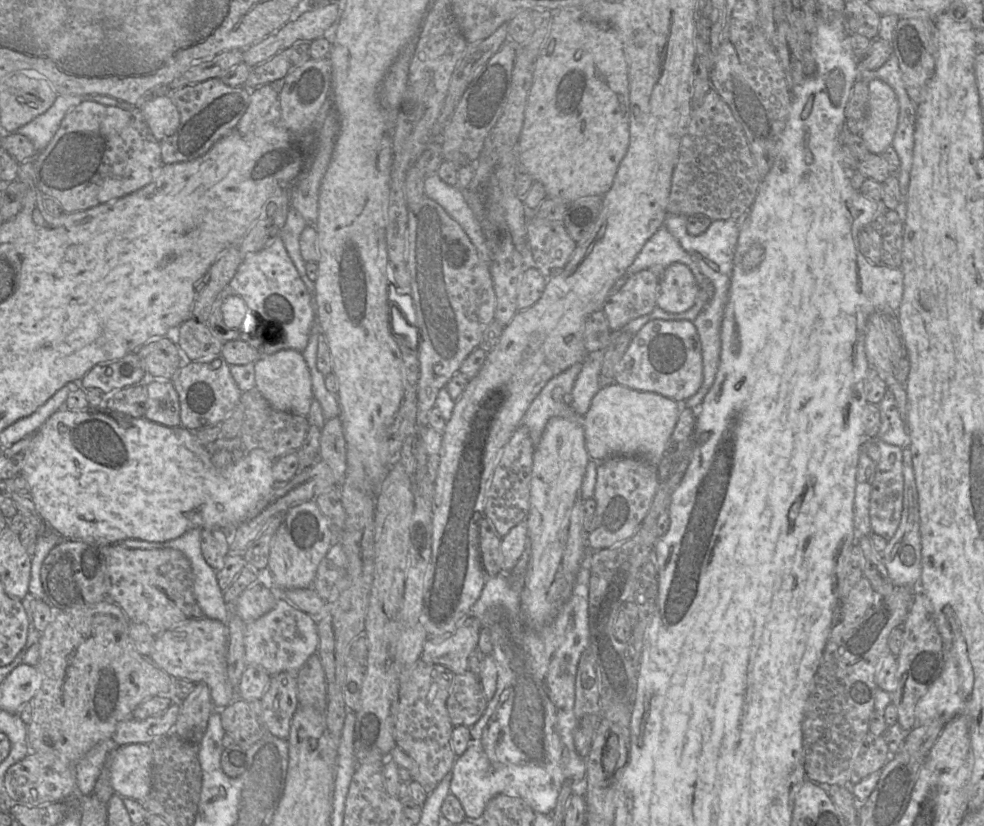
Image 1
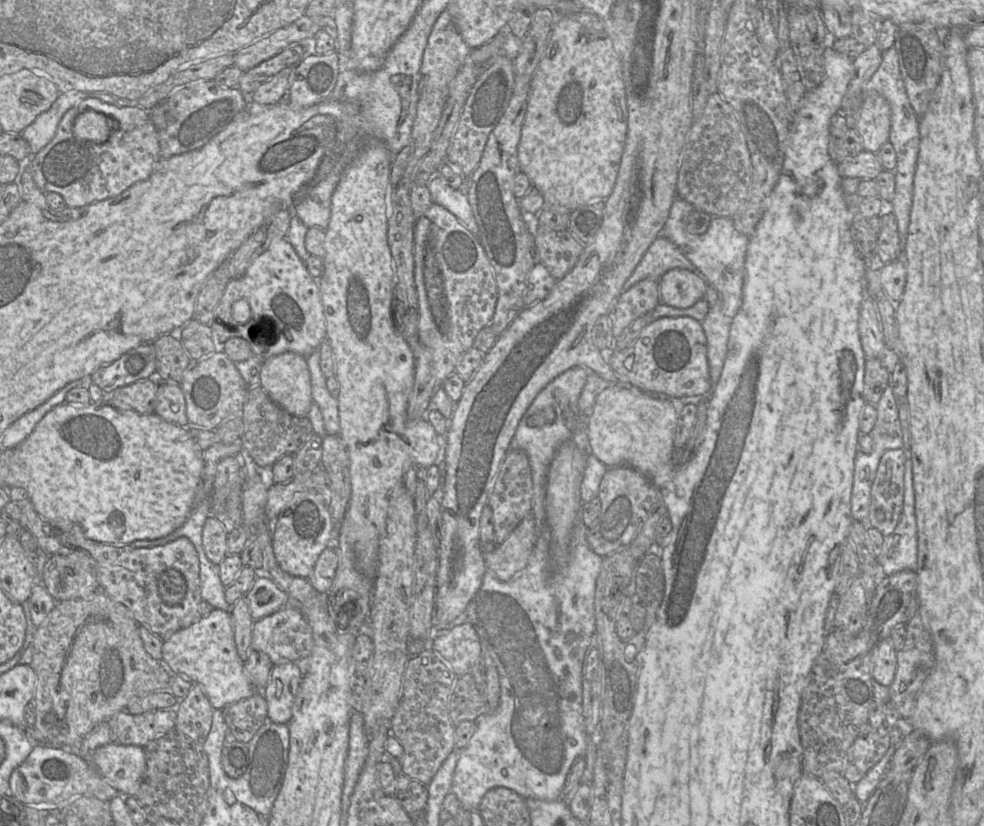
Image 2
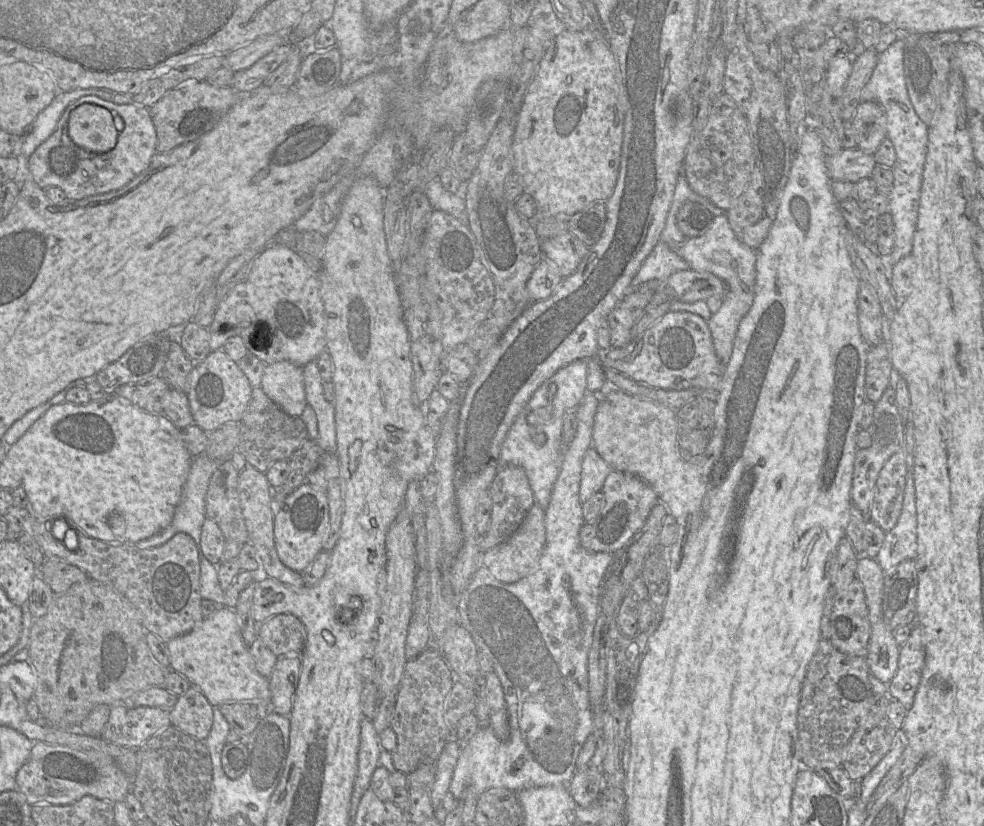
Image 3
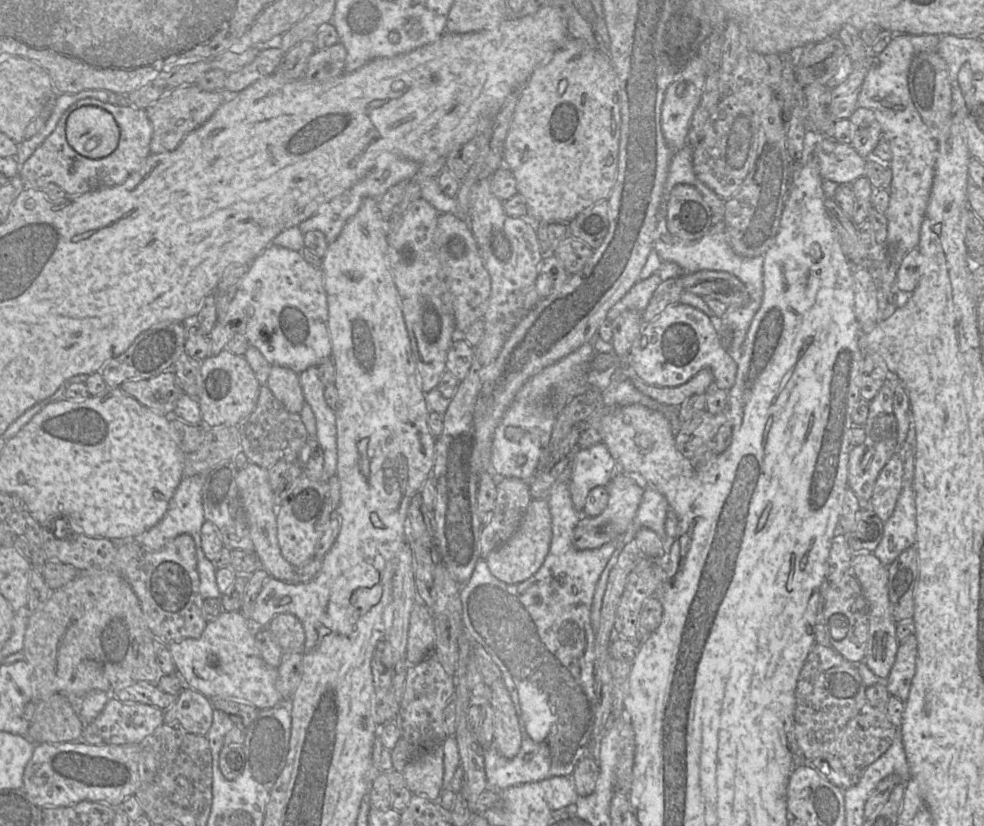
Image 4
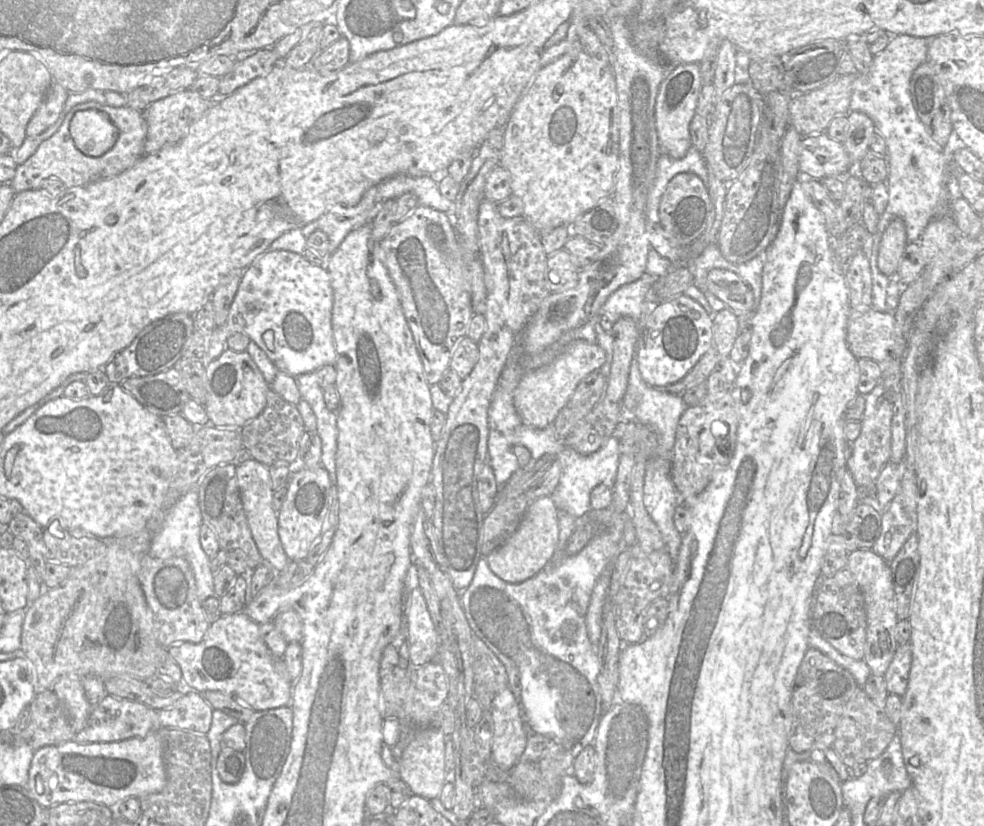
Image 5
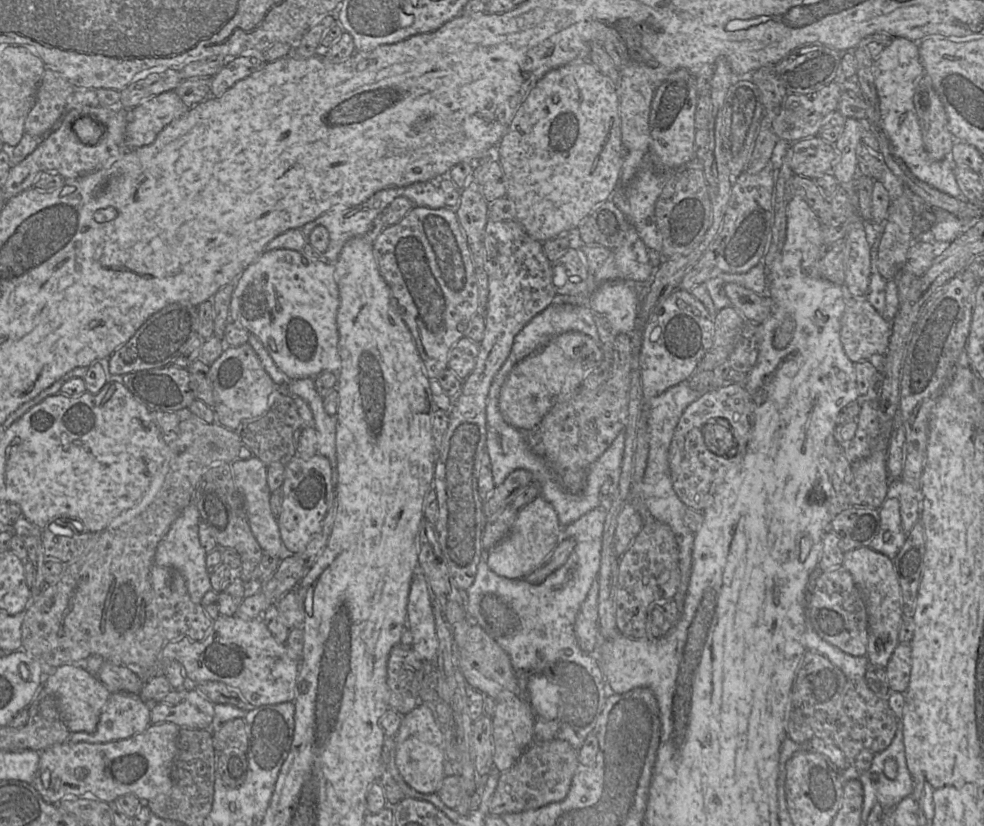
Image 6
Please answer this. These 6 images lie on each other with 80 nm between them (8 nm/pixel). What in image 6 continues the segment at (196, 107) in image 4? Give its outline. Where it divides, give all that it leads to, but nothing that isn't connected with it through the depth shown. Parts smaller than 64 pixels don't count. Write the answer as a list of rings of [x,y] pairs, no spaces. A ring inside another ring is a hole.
[[[174,90],[153,96],[130,109],[125,129],[127,150],[152,144],[167,125],[188,109]]]

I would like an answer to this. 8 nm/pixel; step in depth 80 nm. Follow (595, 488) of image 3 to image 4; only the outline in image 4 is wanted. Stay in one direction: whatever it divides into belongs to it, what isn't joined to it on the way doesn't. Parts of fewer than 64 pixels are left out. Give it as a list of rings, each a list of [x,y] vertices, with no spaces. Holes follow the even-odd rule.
[[[602,441],[586,449],[577,449],[569,484],[574,508],[582,512],[590,490],[606,486],[617,471],[621,470]]]

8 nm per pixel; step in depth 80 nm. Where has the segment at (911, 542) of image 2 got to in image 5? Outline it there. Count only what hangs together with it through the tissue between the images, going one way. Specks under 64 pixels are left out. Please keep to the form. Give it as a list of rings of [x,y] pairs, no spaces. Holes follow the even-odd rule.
[[[898,493],[882,513],[881,534],[871,549],[890,563],[914,533],[916,533],[916,520],[907,515],[903,497]]]

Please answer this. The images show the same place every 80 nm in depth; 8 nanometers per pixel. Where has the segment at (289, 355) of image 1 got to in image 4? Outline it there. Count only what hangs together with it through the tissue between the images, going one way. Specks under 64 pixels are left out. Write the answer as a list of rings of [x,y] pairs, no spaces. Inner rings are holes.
[[[272,365],[266,386],[287,411],[301,412],[305,401],[299,374],[288,367]]]

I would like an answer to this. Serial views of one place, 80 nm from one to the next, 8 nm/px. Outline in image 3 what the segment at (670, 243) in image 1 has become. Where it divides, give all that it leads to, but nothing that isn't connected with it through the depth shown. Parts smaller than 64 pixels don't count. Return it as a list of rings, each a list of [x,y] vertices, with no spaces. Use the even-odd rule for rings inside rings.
[[[660,241],[643,262],[640,270],[630,283],[630,289],[639,288],[649,281],[666,283],[677,271],[691,269],[689,264],[664,242]]]

